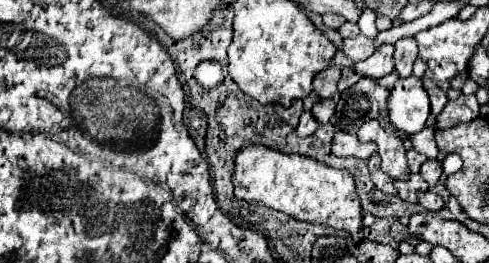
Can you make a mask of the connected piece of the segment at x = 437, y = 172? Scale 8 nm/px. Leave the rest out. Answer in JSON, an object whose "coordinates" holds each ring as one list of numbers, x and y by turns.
{"coordinates":[[428,159,422,169,420,169,420,175,428,181,428,185,436,185,440,175,442,175,442,161,440,159]]}

